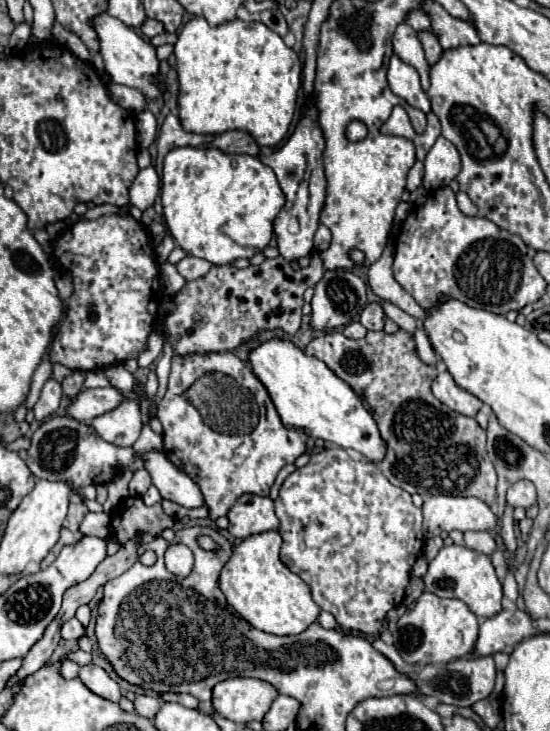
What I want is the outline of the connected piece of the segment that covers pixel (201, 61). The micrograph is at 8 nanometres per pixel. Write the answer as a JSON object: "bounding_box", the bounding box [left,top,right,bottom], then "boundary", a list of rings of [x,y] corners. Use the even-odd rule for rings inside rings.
{"bounding_box":[174,18,302,148],"boundary":[[[192,18],[178,32],[178,40],[174,44],[174,56],[176,56],[176,72],[178,72],[178,110],[180,110],[178,118],[182,120],[182,128],[186,128],[186,132],[218,136],[218,134],[224,134],[228,130],[246,130],[246,132],[250,132],[254,136],[254,140],[260,146],[268,146],[268,148],[274,148],[288,134],[290,122],[292,122],[294,112],[296,112],[296,96],[298,96],[298,88],[300,88],[300,72],[302,72],[302,66],[300,66],[298,54],[292,48],[288,48],[282,42],[282,38],[276,32],[272,32],[268,26],[264,26],[262,22],[232,20],[232,22],[226,22],[226,24],[214,28],[204,18]]]}

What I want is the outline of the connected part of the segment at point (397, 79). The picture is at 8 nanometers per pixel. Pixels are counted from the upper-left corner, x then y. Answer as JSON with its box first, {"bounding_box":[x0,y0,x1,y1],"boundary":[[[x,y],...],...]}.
{"bounding_box":[388,56,430,112],"boundary":[[[398,56],[390,58],[388,84],[390,84],[390,90],[396,96],[404,98],[410,106],[420,108],[422,112],[430,112],[430,100],[420,86],[420,76],[418,76],[416,68],[402,62]]]}

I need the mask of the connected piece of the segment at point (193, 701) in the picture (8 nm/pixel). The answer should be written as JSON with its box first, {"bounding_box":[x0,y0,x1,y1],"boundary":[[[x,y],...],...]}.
{"bounding_box":[160,692,198,709],"boundary":[[[160,692],[161,699],[165,702],[176,702],[181,705],[196,709],[198,707],[198,700],[189,694],[173,693],[173,692]]]}

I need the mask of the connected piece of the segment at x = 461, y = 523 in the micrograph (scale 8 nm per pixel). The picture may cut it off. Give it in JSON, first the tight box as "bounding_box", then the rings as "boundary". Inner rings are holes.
{"bounding_box":[422,496,498,536],"boundary":[[[432,496],[422,506],[424,530],[428,536],[438,536],[442,530],[494,530],[498,518],[490,506],[474,496]]]}

